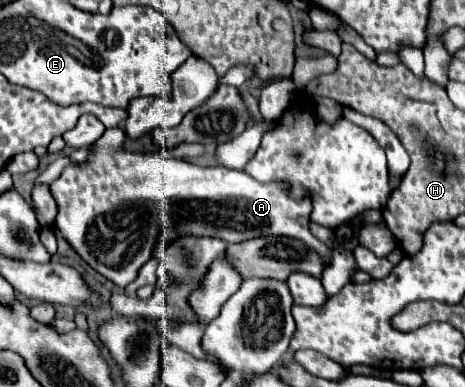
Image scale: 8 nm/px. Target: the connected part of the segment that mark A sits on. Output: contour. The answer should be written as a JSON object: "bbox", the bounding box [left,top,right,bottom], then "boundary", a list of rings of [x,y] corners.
{"bbox":[51,128,331,288],"boundary":[[[107,128],[105,134],[95,142],[95,146],[91,148],[91,156],[83,166],[67,166],[63,170],[63,174],[51,184],[51,192],[53,198],[59,204],[59,214],[55,220],[55,226],[59,226],[61,234],[67,238],[67,242],[77,250],[77,254],[91,266],[95,268],[99,274],[103,274],[105,278],[109,278],[113,284],[125,288],[133,278],[137,278],[137,270],[151,258],[151,250],[155,250],[155,238],[157,234],[161,238],[177,238],[179,234],[205,234],[205,236],[215,236],[215,238],[223,238],[229,244],[237,244],[237,242],[245,242],[251,238],[259,238],[259,236],[291,236],[291,238],[301,238],[303,242],[307,242],[307,246],[315,248],[319,254],[323,254],[323,258],[327,262],[331,262],[331,250],[319,242],[311,232],[309,232],[309,216],[311,216],[311,198],[307,198],[307,194],[303,198],[291,198],[289,194],[289,186],[287,182],[257,182],[253,176],[249,176],[245,170],[233,170],[233,168],[225,168],[225,166],[215,166],[215,168],[203,168],[185,160],[177,160],[165,154],[137,154],[137,152],[127,152],[121,148],[125,136],[123,136],[123,128]]]}

